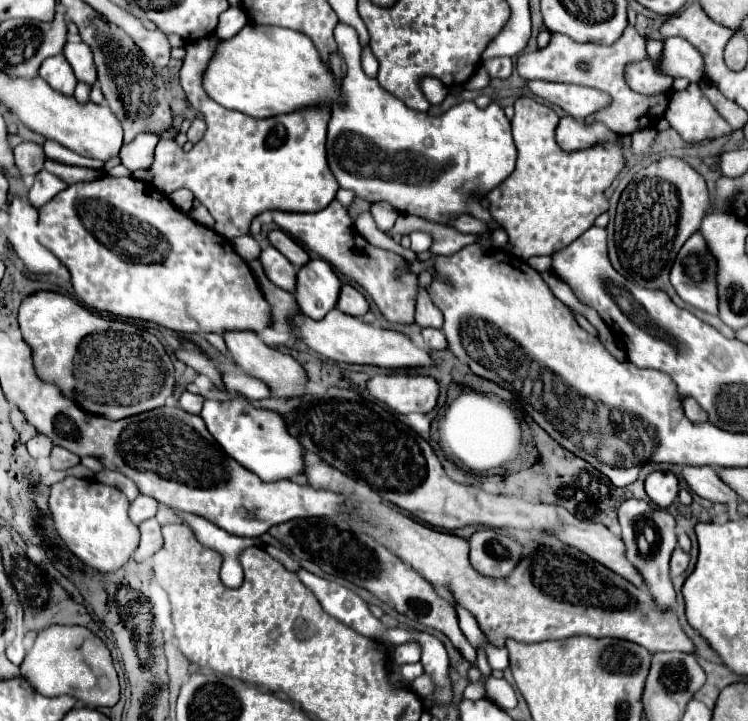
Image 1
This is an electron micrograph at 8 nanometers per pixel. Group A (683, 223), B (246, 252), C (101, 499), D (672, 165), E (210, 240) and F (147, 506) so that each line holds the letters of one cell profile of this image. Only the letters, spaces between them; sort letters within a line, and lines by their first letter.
A D
B
C
E
F

